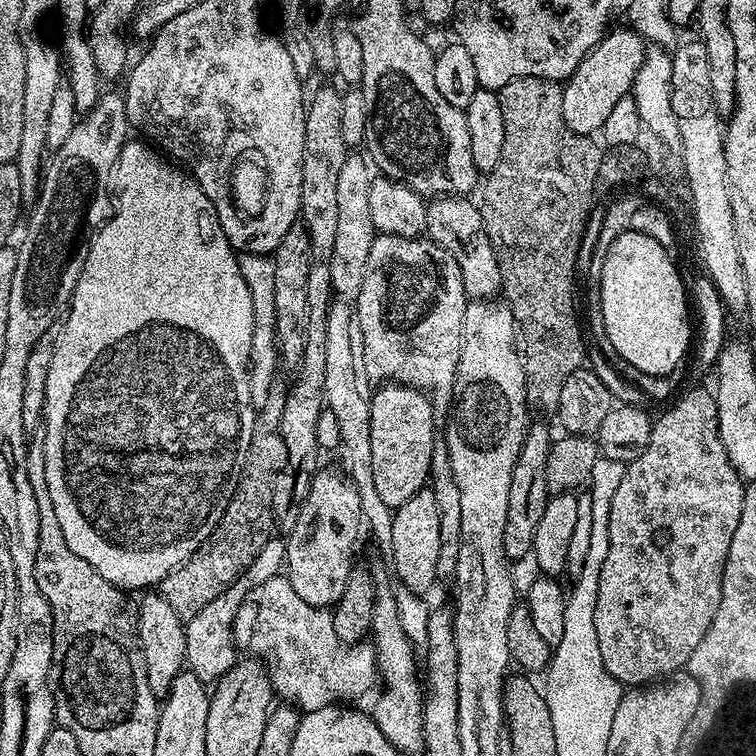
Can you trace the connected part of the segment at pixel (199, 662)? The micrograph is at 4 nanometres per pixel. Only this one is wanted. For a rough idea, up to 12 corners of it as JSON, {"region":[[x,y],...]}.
{"region":[[283,539],[184,625],[186,668],[206,686],[238,663],[236,615],[281,575]]}

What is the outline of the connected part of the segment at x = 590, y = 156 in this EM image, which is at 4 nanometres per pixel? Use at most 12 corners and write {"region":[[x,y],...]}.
{"region":[[563,87],[499,89],[478,200],[529,401],[586,364],[576,259],[605,157]]}

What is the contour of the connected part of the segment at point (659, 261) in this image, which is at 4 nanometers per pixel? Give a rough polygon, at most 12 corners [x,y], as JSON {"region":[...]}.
{"region":[[631,231],[601,268],[622,358],[675,373],[694,340],[686,280]]}

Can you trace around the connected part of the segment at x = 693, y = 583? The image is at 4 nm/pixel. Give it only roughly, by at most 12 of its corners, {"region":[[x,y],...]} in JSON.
{"region":[[715,395],[655,417],[610,506],[594,626],[621,686],[718,614],[746,484]]}

